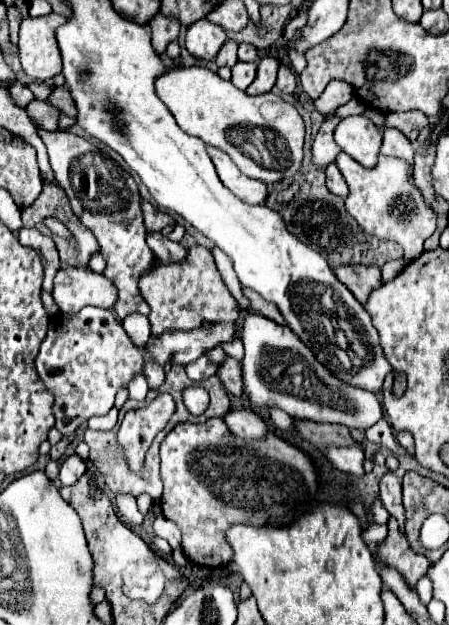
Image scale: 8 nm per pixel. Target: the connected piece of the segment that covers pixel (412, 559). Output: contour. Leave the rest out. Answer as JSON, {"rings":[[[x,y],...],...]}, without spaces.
{"rings":[[[393,516],[389,518],[387,528],[389,528],[389,534],[381,544],[375,546],[373,558],[379,566],[381,564],[393,566],[399,574],[403,574],[405,582],[413,588],[431,564],[423,554],[411,552],[409,542],[407,542],[407,538],[403,538],[403,532],[401,532],[401,528]]]}

